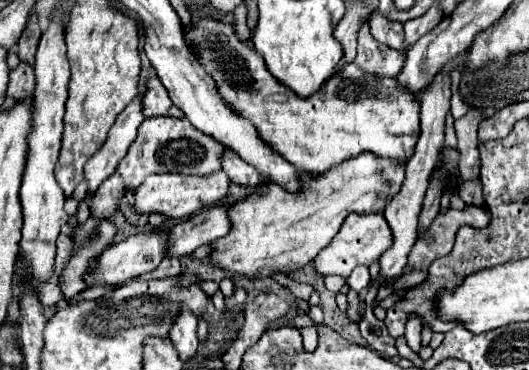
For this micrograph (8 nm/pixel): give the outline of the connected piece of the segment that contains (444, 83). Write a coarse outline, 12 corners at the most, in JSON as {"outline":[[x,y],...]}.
{"outline":[[439,72],[421,98],[421,134],[401,190],[383,216],[393,246],[379,260],[401,276],[417,240],[429,176],[441,156],[451,78]]}

